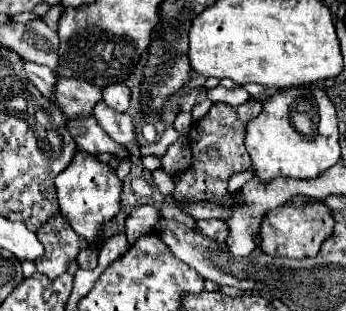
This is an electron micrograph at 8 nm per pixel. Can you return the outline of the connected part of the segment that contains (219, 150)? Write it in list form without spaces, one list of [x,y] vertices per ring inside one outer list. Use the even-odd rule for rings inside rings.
[[[246,101],[238,107],[230,107],[226,103],[214,103],[198,123],[190,127],[190,151],[192,151],[192,167],[184,169],[174,177],[174,197],[196,199],[196,201],[220,201],[228,195],[228,179],[250,167],[248,151],[244,147],[244,133],[248,119],[254,119],[260,113],[260,101]]]

